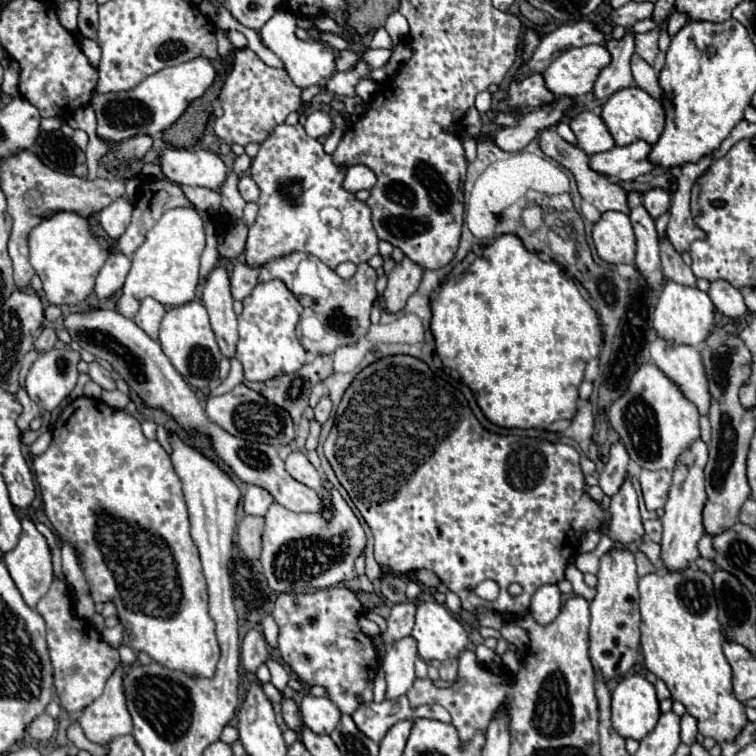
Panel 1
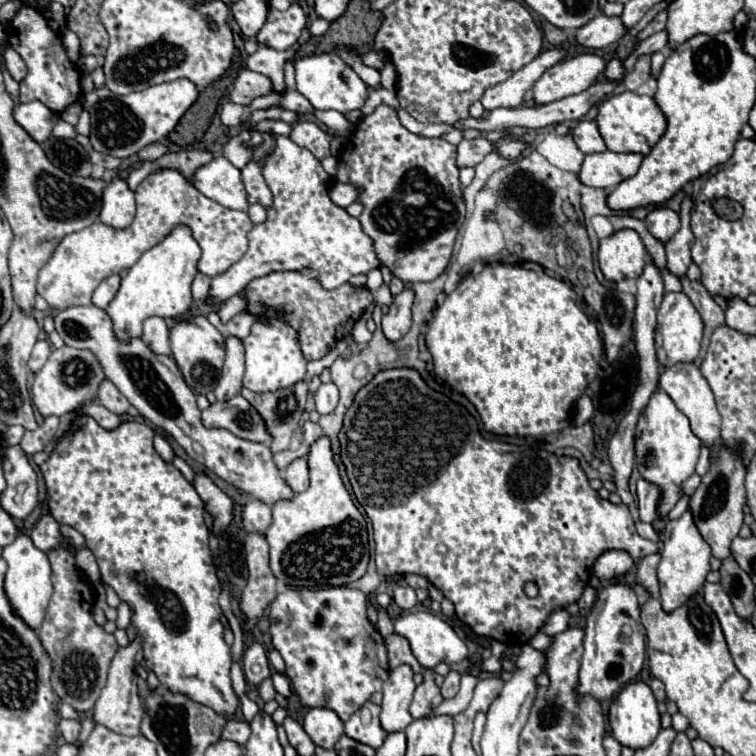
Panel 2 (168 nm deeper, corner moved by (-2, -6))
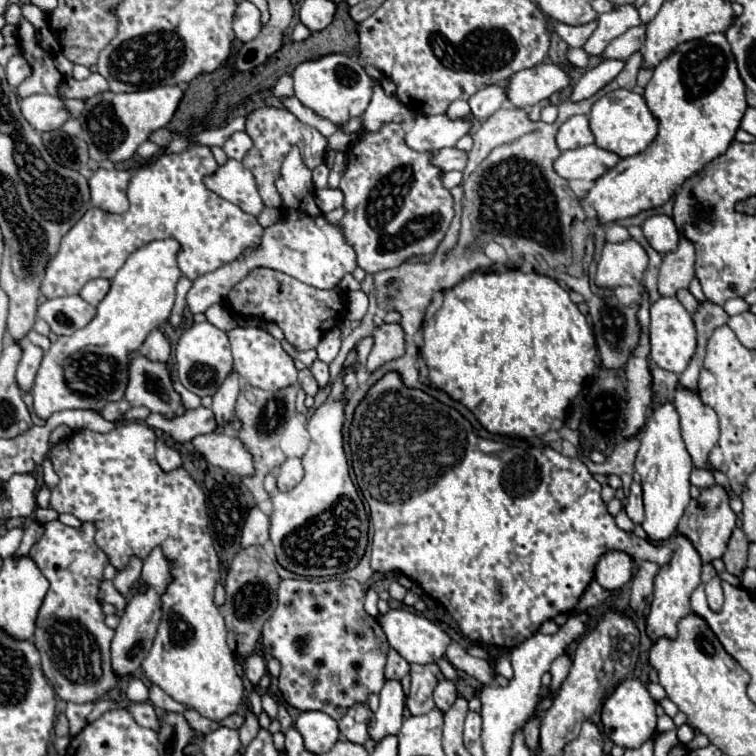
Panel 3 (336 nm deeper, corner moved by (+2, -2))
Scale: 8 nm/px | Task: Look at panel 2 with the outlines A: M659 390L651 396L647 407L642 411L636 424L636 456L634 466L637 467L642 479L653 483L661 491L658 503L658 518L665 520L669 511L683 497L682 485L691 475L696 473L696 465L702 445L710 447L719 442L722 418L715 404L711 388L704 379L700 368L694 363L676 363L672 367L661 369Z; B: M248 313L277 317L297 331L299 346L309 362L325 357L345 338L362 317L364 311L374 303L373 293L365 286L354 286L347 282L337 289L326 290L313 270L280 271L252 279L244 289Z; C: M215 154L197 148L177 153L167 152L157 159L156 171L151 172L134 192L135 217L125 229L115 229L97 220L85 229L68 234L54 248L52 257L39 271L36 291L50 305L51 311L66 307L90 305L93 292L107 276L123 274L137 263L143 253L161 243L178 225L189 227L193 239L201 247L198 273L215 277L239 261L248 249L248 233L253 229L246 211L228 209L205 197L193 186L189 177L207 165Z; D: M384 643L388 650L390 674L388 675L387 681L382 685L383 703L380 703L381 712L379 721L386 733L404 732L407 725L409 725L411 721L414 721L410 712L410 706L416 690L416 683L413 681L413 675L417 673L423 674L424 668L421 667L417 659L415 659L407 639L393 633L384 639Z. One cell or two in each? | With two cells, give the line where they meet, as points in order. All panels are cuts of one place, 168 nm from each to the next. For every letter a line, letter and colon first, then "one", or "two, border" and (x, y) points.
A: two, border (659, 388), (686, 417), (690, 430), (702, 444)
B: one
C: two, border (157, 169), (176, 168), (188, 179)
D: two, border (390, 670), (399, 664), (406, 664), (413, 674)

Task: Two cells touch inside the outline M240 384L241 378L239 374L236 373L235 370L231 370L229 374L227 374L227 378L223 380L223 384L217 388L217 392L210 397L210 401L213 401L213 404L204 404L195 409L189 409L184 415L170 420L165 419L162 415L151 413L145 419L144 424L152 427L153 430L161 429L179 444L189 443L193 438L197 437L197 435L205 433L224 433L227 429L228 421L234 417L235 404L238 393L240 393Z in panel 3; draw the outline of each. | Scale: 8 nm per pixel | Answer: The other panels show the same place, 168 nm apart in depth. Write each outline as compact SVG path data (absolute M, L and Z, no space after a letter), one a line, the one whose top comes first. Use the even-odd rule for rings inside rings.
M231 370L227 374L227 378L223 380L223 384L217 388L217 392L210 397L209 407L215 414L215 420L219 424L216 433L224 433L228 426L228 421L234 417L235 404L240 393L241 378L235 370Z
M207 404L189 409L184 415L170 420L162 415L151 413L144 424L152 427L153 430L161 429L179 444L189 443L197 435L216 432L219 427L213 410Z

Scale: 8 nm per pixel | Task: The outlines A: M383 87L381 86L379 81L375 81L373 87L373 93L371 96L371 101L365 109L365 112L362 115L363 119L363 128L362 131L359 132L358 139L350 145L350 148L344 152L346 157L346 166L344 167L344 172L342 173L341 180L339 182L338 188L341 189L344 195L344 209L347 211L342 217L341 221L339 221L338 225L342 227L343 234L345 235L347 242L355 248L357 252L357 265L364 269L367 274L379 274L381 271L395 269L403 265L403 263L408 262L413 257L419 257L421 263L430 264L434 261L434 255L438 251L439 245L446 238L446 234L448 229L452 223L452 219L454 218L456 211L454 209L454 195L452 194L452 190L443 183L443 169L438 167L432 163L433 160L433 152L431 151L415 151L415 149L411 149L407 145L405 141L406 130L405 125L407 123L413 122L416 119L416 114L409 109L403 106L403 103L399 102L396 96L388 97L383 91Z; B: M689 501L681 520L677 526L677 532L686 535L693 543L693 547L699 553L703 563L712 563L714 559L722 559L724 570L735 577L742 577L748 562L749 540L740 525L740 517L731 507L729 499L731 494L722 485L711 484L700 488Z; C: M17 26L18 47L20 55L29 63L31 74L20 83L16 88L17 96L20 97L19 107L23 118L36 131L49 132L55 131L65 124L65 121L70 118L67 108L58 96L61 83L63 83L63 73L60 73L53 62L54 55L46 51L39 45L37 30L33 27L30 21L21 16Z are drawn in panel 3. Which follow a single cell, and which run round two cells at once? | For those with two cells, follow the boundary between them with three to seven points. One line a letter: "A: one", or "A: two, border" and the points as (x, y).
A: two, border (404, 125), (389, 121), (385, 122), (377, 130), (362, 130)
B: two, border (739, 525), (732, 531), (722, 558)
C: two, border (57, 96), (36, 93), (20, 98)

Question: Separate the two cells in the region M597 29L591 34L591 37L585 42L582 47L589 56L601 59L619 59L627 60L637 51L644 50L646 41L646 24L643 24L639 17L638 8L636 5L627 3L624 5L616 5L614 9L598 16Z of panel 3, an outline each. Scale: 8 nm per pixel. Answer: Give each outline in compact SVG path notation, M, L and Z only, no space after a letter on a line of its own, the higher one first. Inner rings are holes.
M627 3L616 5L614 9L598 16L597 29L582 47L589 56L601 58L605 48L615 37L619 37L636 25L642 23L636 5Z
M640 23L625 31L623 35L615 37L603 51L601 59L627 60L637 51L644 50L646 41L646 24Z

